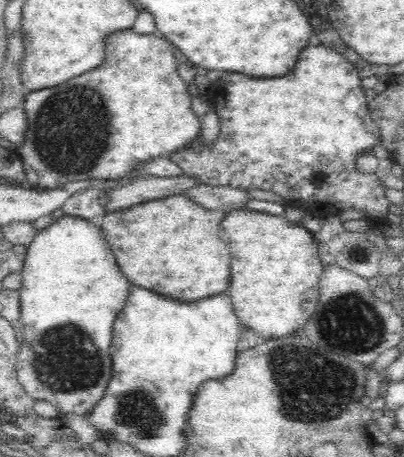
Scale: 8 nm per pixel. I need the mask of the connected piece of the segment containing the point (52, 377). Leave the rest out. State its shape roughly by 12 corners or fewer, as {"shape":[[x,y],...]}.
{"shape":[[97,221],[37,232],[17,380],[55,419],[112,377],[130,295]]}

